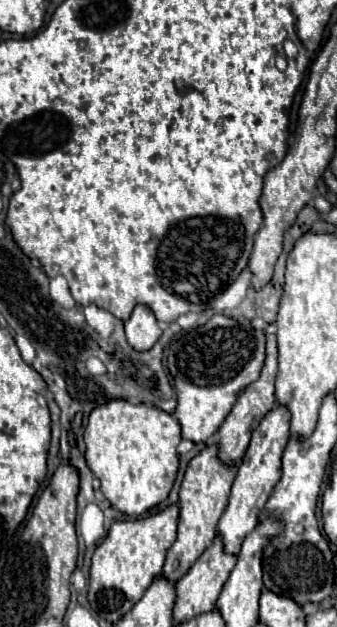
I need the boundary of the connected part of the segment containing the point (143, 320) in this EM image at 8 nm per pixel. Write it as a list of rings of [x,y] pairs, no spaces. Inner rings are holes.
[[[136,305],[130,319],[124,323],[126,339],[136,351],[148,351],[162,335],[158,321],[150,307]]]

